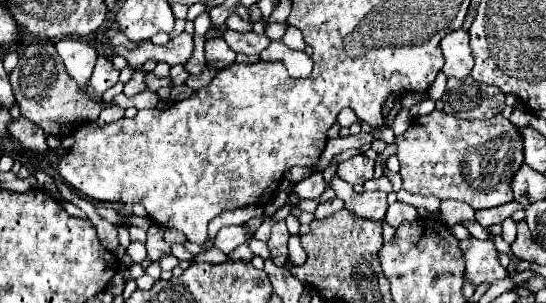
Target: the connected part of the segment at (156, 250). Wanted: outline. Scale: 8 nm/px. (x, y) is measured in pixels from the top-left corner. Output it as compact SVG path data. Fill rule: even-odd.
M154 222L154 224L150 226L150 230L148 230L146 250L148 250L148 260L150 260L150 262L158 262L162 256L172 254L170 244L162 248L162 242L164 242L164 230L166 230L166 228L160 226L160 224L156 224L156 222ZM162 250L164 250L164 254L162 254Z

